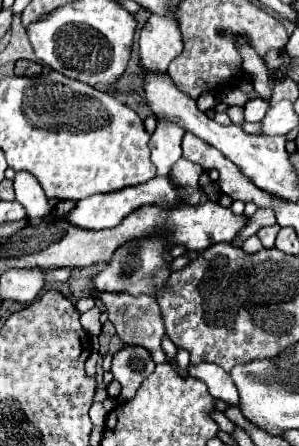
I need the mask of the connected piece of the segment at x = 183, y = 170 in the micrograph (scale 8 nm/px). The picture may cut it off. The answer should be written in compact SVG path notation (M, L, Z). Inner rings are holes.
M185 158L173 164L169 176L171 180L175 180L175 184L179 184L179 188L183 188L183 192L187 192L187 200L183 200L183 204L195 206L201 204L201 200L205 200L205 192L199 186L199 176L203 172L205 168L199 168L199 164L193 164Z

